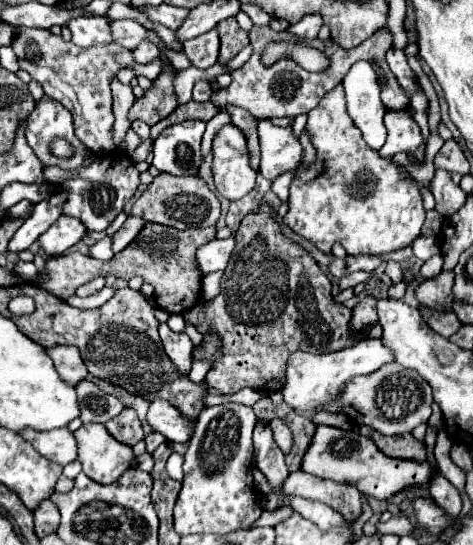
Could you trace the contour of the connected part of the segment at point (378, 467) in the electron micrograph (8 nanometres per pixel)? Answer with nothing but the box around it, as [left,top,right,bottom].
[302,424,432,500]

